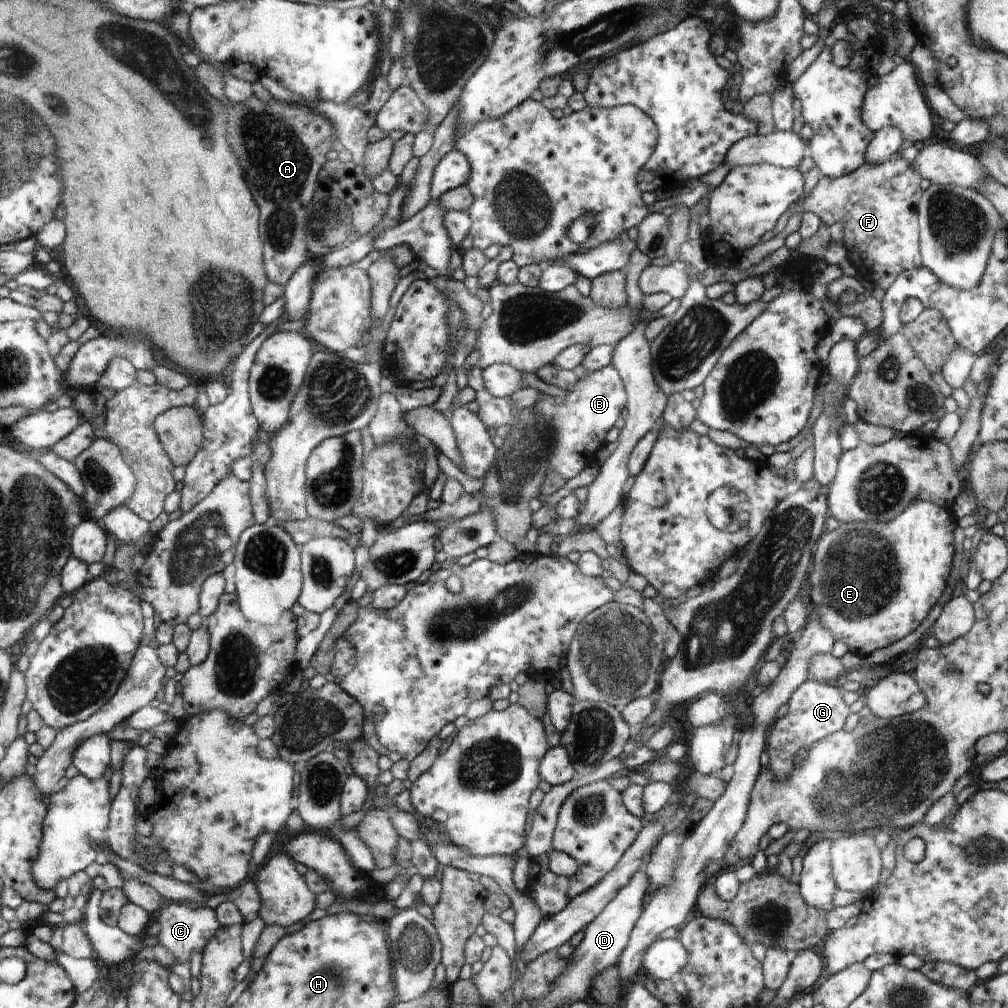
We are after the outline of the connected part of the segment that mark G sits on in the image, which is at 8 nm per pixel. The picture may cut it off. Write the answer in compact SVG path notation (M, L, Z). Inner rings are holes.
M811 678L806 679L792 693L788 703L788 712L777 718L767 734L769 769L778 782L786 781L796 766L794 756L800 748L808 748L821 738L829 737L844 728L850 712L849 705L844 703L842 691L828 684L820 684Z

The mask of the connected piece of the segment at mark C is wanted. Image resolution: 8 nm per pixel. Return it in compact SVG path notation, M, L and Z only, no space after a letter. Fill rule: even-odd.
M165 901L157 914L153 916L153 921L160 925L160 931L155 938L155 942L164 946L168 952L171 952L178 963L190 960L190 955L194 948L204 948L209 941L216 936L221 929L216 910L210 907L204 907L197 910L186 908L186 904L173 904Z

